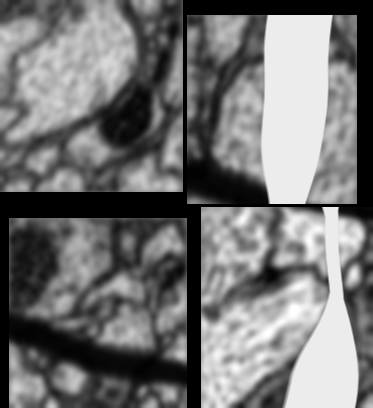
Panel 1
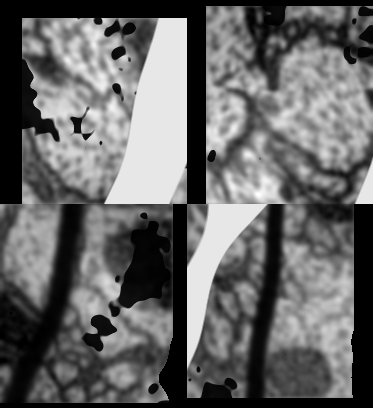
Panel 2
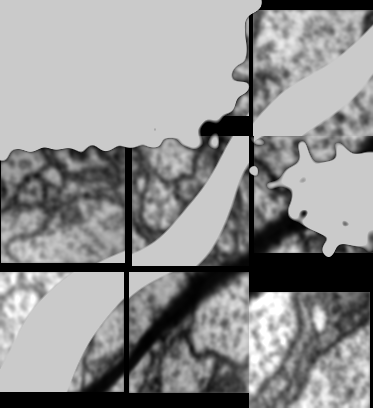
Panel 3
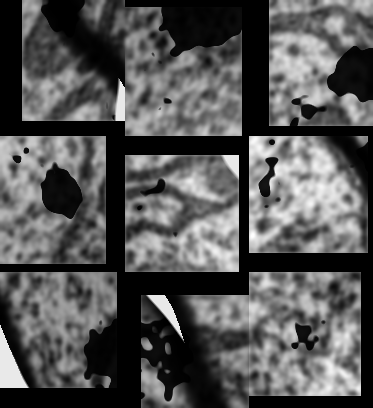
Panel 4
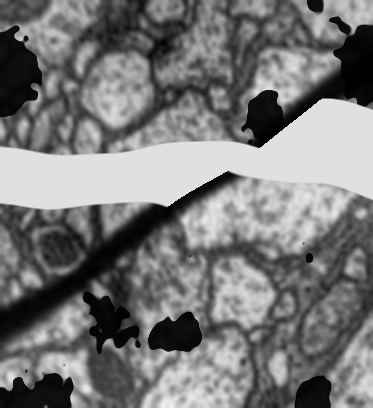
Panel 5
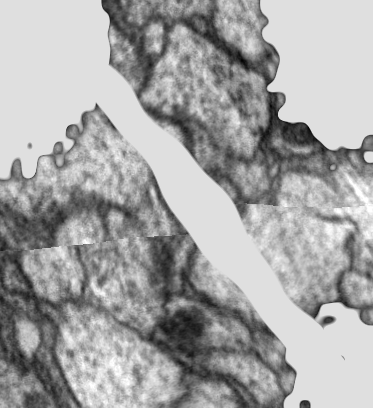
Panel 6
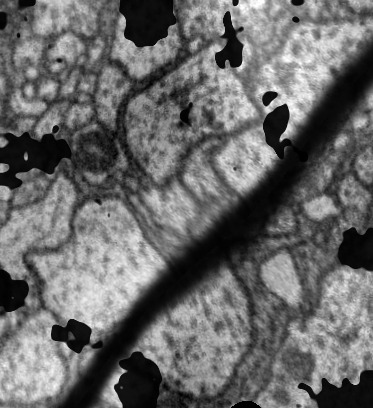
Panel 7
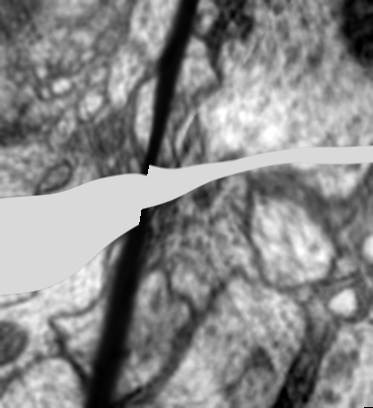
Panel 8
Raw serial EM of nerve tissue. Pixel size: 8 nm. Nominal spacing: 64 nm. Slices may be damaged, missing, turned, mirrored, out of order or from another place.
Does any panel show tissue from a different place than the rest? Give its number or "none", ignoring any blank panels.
4

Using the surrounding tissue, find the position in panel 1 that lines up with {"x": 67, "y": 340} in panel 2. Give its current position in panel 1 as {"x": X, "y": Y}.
{"x": 13, "y": 155}

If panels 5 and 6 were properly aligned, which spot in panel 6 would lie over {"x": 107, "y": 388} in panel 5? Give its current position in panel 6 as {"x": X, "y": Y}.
{"x": 196, "y": 340}

